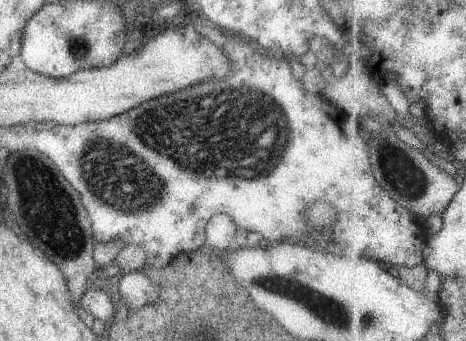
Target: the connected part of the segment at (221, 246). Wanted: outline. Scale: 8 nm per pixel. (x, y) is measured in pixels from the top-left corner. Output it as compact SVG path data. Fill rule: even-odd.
M216 213L205 226L205 250L220 252L235 246L237 224L226 213Z

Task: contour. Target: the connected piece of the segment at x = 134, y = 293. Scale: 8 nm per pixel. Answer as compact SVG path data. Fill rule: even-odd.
M145 270L122 274L116 280L119 282L117 294L121 295L129 310L146 306L159 298L159 290Z

